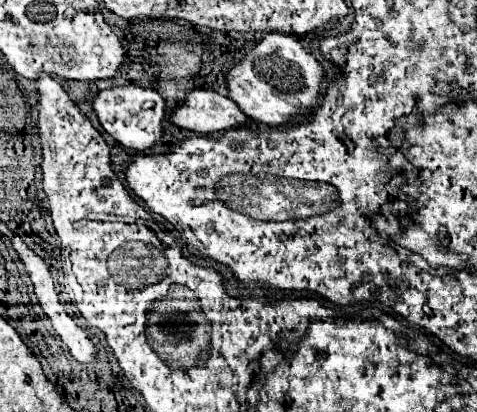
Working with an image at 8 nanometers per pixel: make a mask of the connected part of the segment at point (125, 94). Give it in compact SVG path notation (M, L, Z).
M138 85L128 87L112 87L104 89L94 99L94 111L102 123L102 127L124 147L146 151L152 149L164 135L164 117L166 117L166 101L156 89L144 89Z

